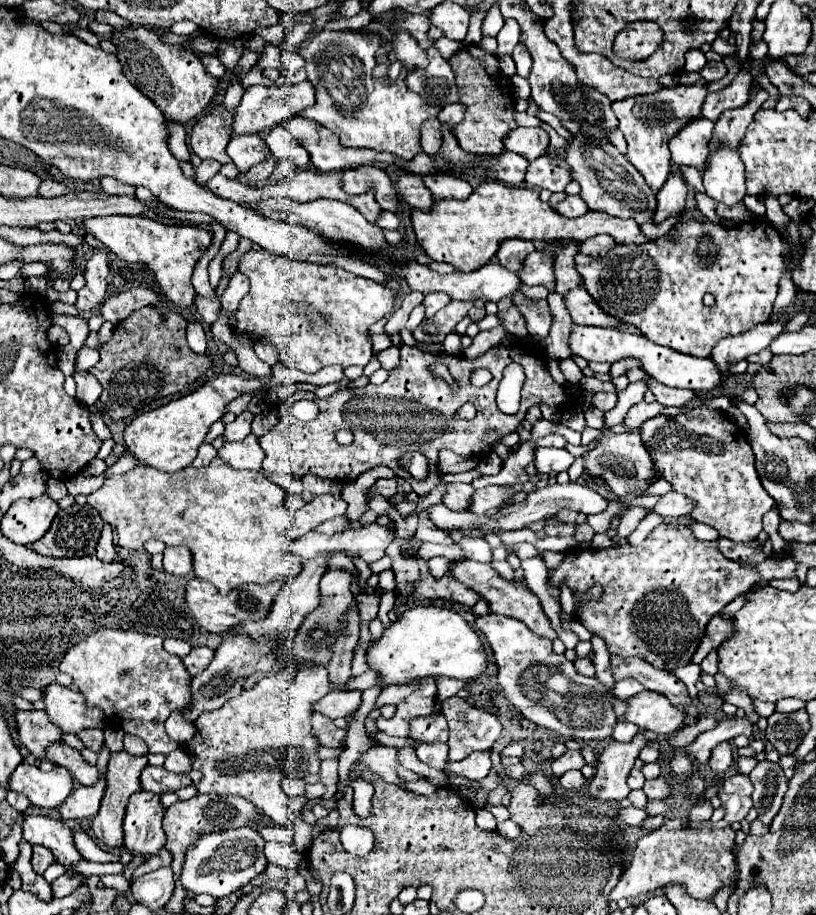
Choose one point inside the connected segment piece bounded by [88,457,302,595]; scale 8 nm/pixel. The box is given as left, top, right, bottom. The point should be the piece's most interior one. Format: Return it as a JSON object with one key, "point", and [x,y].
{"point":[232,521]}

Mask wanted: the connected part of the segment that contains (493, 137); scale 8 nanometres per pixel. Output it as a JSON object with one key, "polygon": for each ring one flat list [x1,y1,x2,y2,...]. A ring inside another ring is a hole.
{"polygon":[[464,45,458,53,450,57,452,71,456,75,460,103,468,105,466,117,460,125,452,129,460,147,466,153,476,155,500,155,504,151,504,137,518,127,514,115,514,93,510,79,502,73,500,61,494,53,482,49,480,45]]}

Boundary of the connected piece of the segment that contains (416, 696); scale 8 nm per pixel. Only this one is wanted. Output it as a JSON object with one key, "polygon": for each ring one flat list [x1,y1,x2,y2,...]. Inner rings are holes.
{"polygon":[[422,679,420,687,410,697,396,705,393,718,380,717,376,720,376,726,389,736,408,737,410,721,416,717,430,715,434,711,434,703,436,703,434,679]]}

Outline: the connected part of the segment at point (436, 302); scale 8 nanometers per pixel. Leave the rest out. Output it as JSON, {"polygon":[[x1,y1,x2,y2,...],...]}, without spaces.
{"polygon":[[428,293,428,295,424,295,424,301,422,301,422,305,426,307,426,319,430,317,430,315,434,315,436,311,440,311,442,307,446,307,446,303,450,303,450,297,448,295,442,295,442,293]]}

